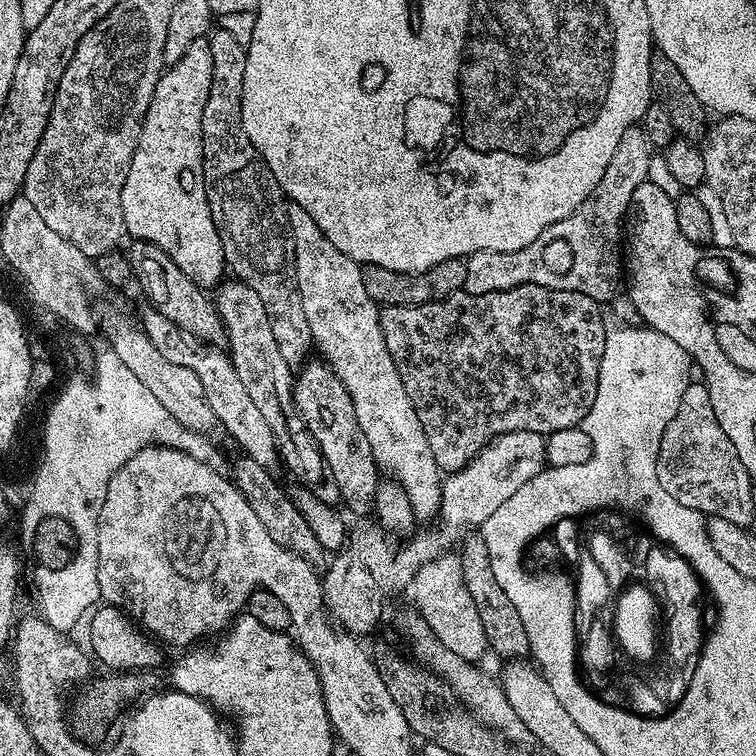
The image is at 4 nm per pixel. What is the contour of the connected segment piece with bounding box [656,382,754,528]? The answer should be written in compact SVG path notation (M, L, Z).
M692 382L682 394L680 410L660 439L656 469L666 494L678 498L682 506L690 506L690 510L698 510L705 517L726 518L734 526L751 525L754 482L748 477L746 466L742 466L734 442L726 438L726 430L714 418L714 406L710 406L708 387L703 382Z

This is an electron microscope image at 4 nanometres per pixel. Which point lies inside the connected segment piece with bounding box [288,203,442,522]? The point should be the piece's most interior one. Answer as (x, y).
(344, 321)

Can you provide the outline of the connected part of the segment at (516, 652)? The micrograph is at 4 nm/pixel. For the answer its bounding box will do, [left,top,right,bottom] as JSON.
[458,530,529,658]

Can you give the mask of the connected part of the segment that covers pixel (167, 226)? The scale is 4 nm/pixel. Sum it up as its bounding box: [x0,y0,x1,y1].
[122,39,226,290]

